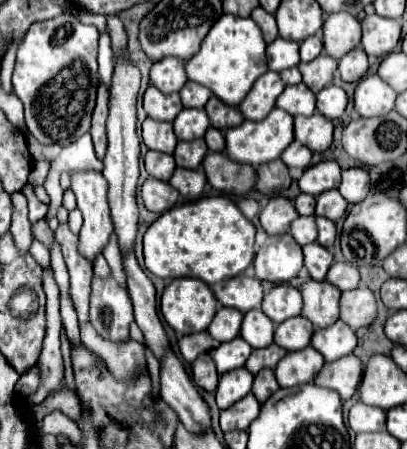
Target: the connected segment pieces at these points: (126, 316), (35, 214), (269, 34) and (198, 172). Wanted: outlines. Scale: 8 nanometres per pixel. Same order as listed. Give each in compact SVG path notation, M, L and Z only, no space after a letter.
M113 275L93 277L91 283L91 325L97 333L111 341L129 339L129 323L133 321L133 307L127 289L123 289Z
M29 183L23 187L23 193L27 195L27 201L29 201L29 221L31 221L31 225L33 225L35 221L39 221L39 219L45 217L45 213L47 213L47 205L41 203L41 201L33 195Z
M257 7L257 9L253 9L251 19L261 27L263 37L265 37L267 43L271 43L271 41L277 39L277 21L275 21L275 15L267 13L263 7Z
M177 167L175 173L173 173L173 177L169 179L169 183L171 183L187 201L193 201L193 199L199 199L199 197L201 197L207 179L205 179L203 169L183 169L183 167Z

